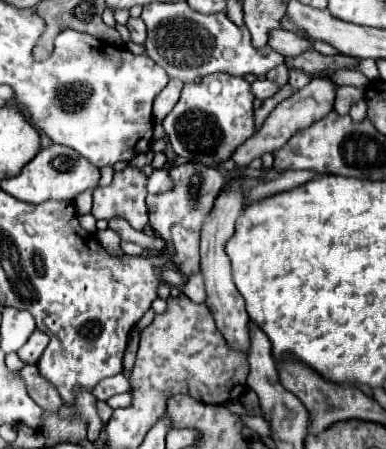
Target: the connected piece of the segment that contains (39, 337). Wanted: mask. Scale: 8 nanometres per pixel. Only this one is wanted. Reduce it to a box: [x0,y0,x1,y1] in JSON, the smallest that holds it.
[17,329,49,365]

